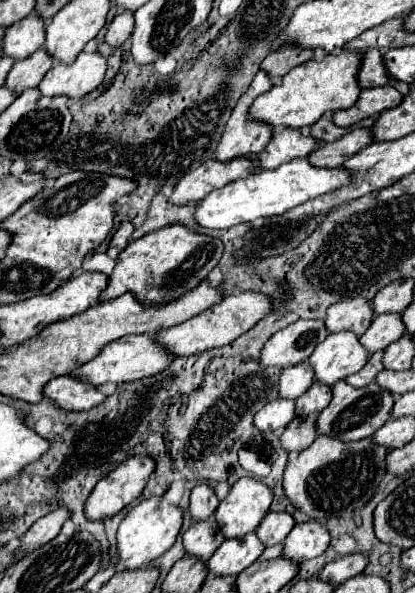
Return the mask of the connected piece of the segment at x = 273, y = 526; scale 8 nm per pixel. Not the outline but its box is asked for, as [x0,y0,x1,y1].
[257,511,295,547]

